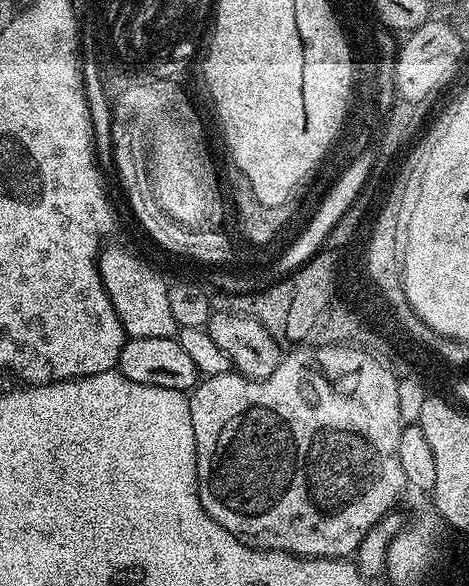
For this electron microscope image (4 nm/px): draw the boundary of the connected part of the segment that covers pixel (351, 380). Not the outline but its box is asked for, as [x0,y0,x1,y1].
[190,344,406,560]

